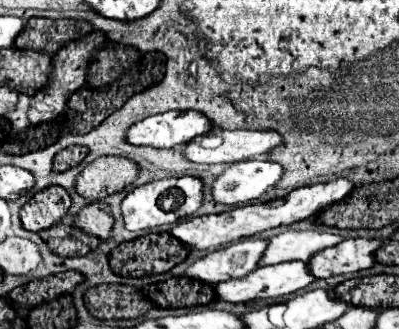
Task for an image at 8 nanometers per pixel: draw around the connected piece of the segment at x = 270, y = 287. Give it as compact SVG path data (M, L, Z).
M282 262L276 266L262 266L244 278L220 282L216 284L216 294L228 302L250 302L256 298L294 294L314 280L306 262Z

